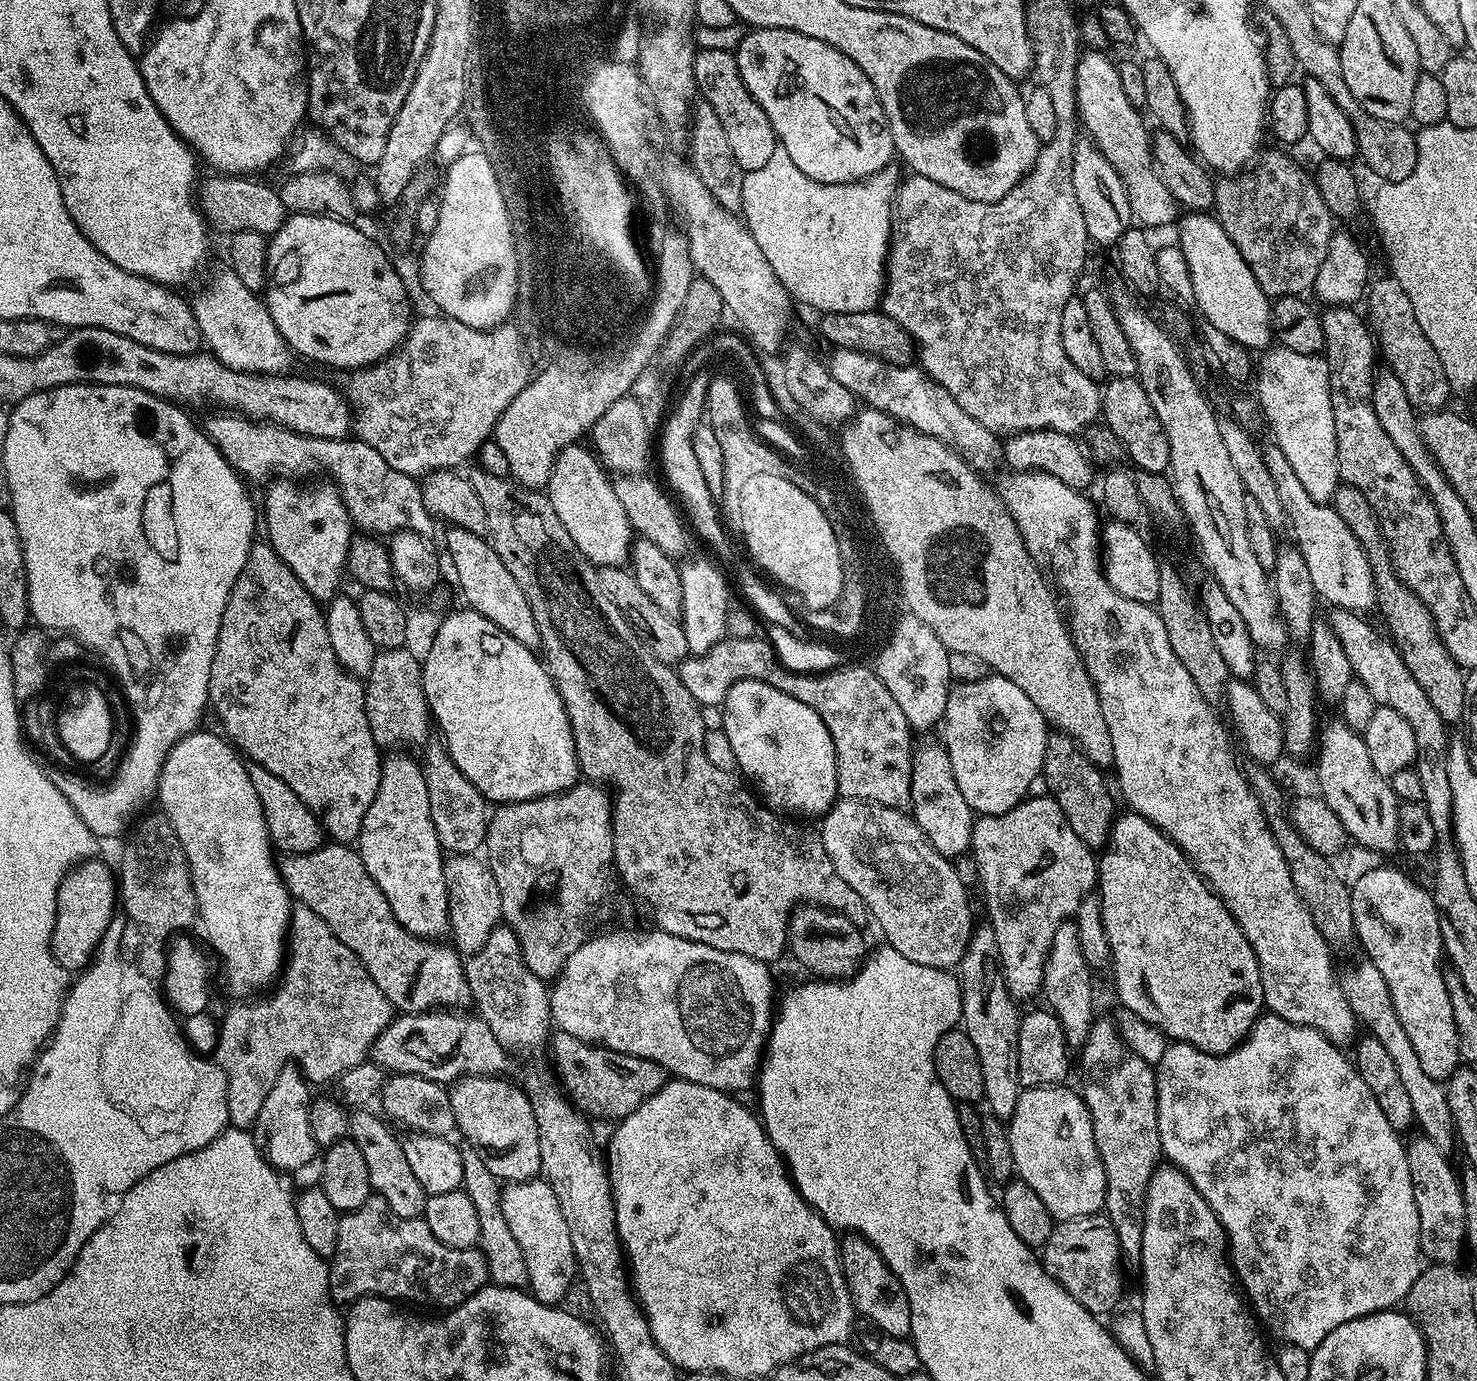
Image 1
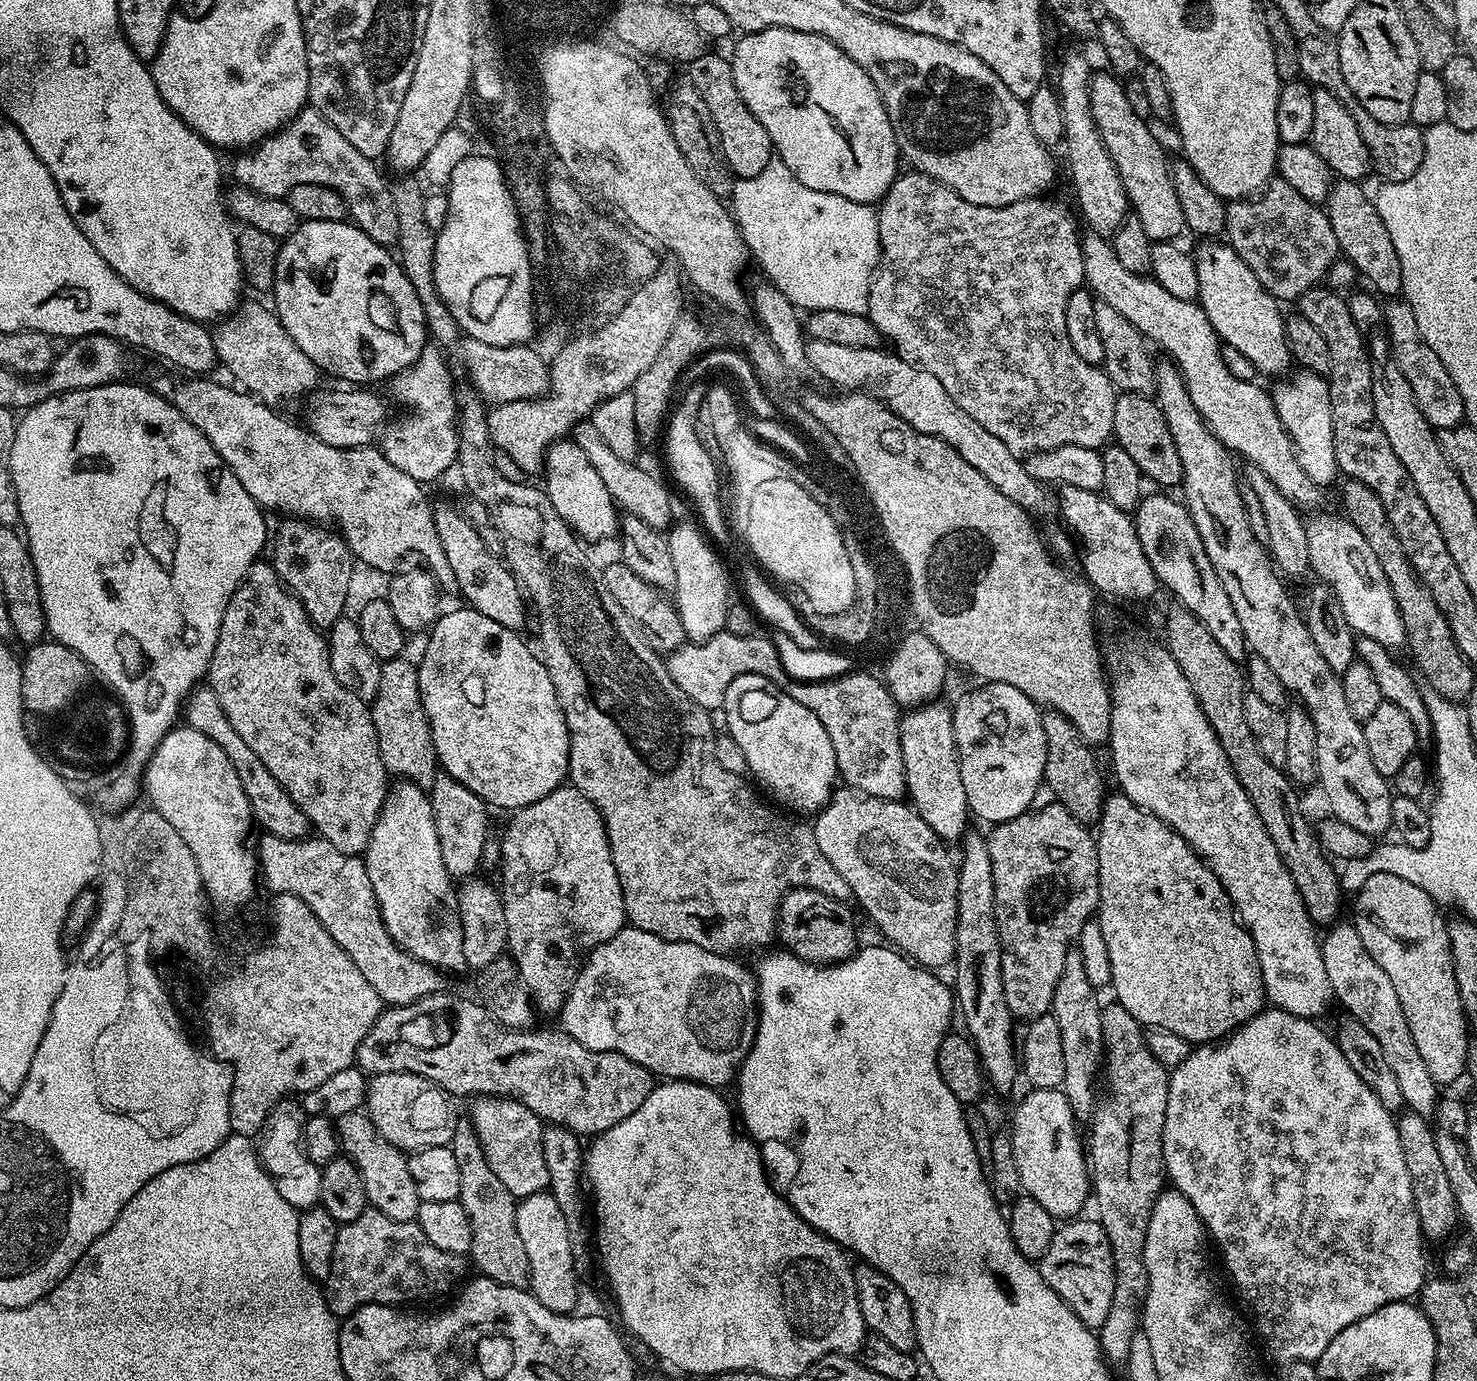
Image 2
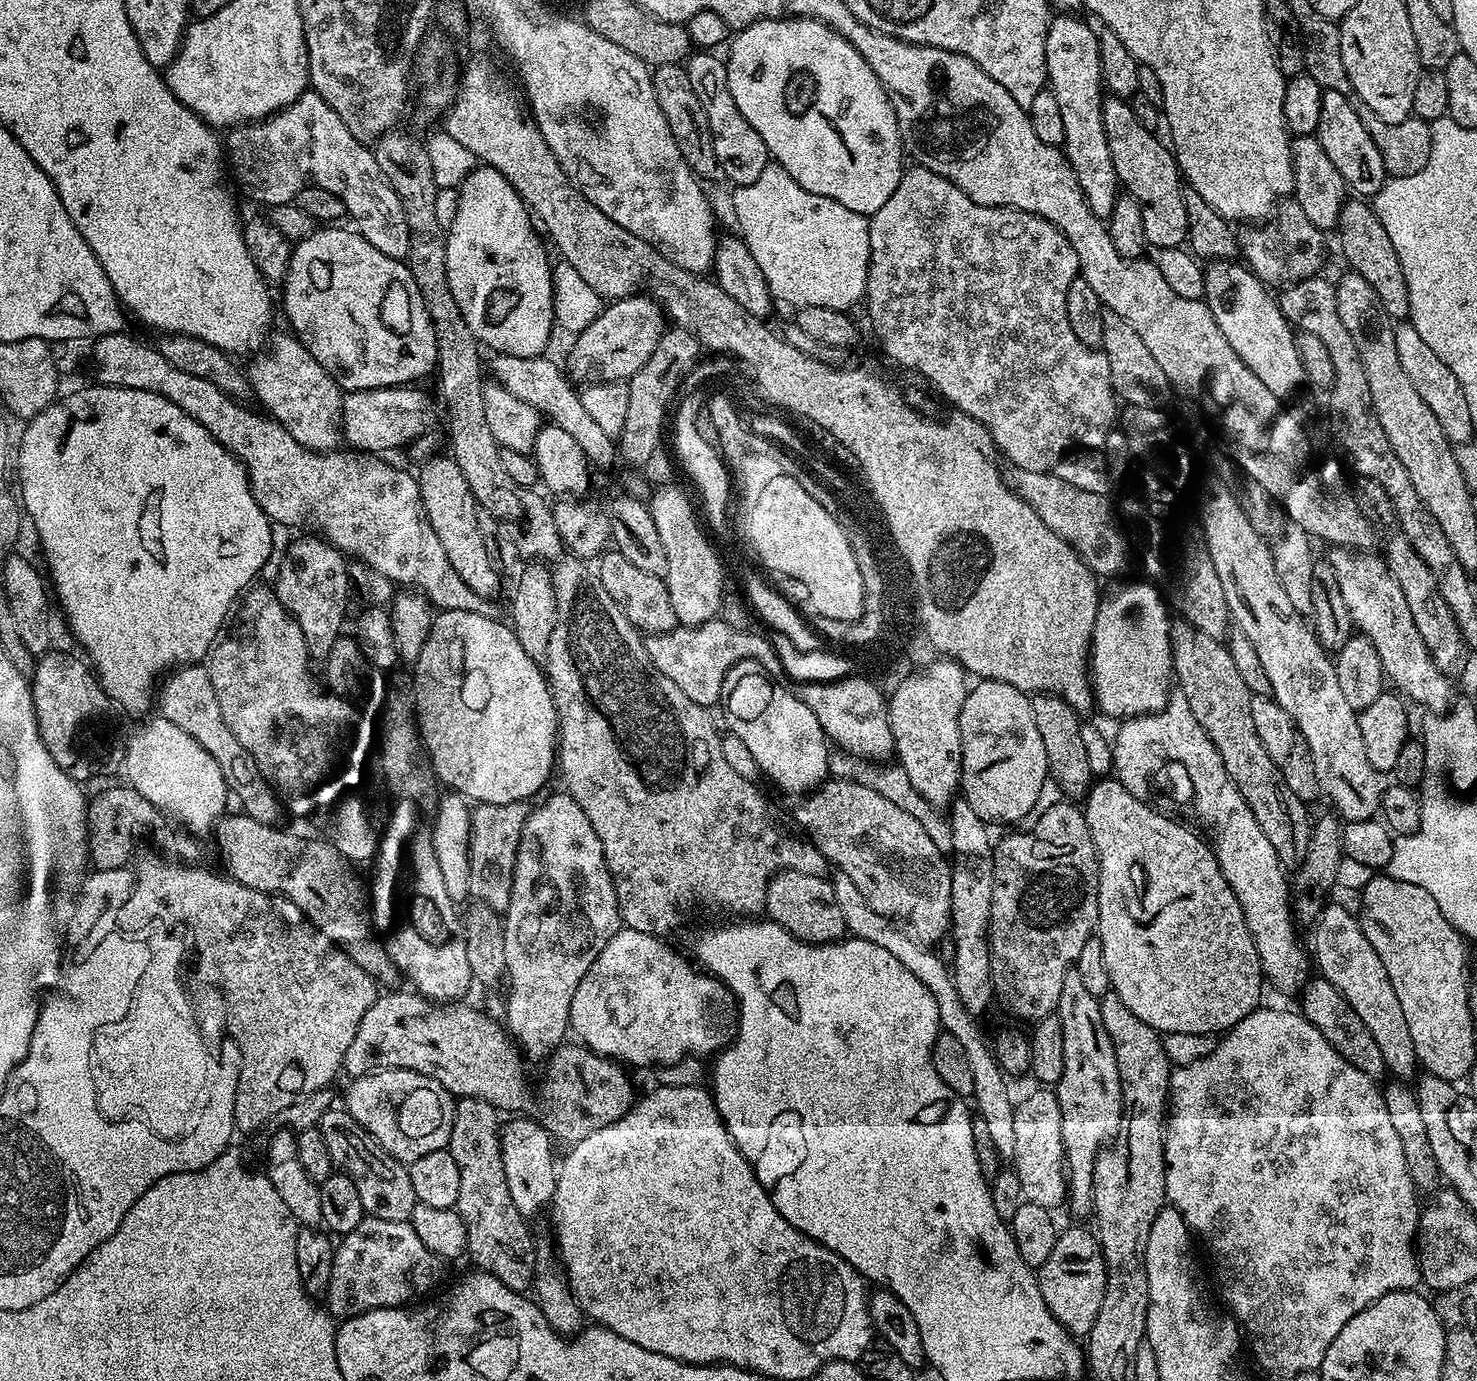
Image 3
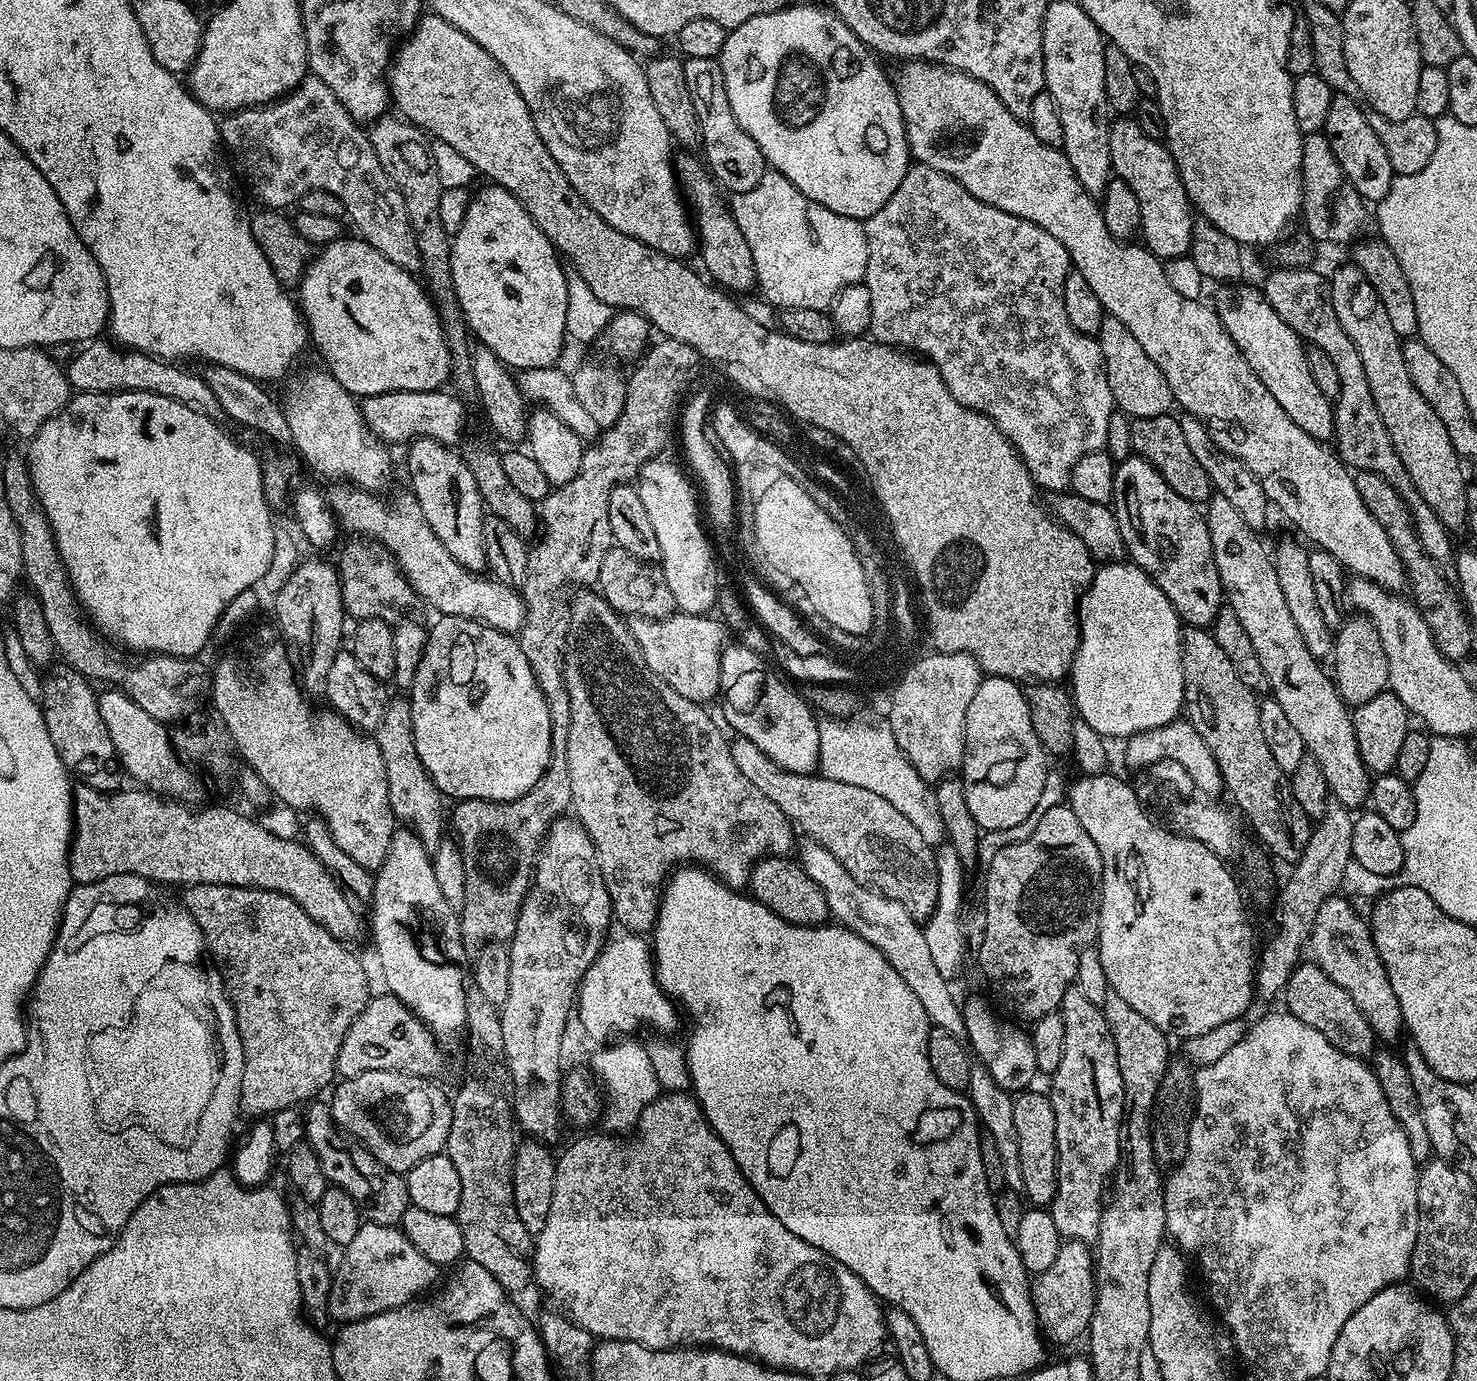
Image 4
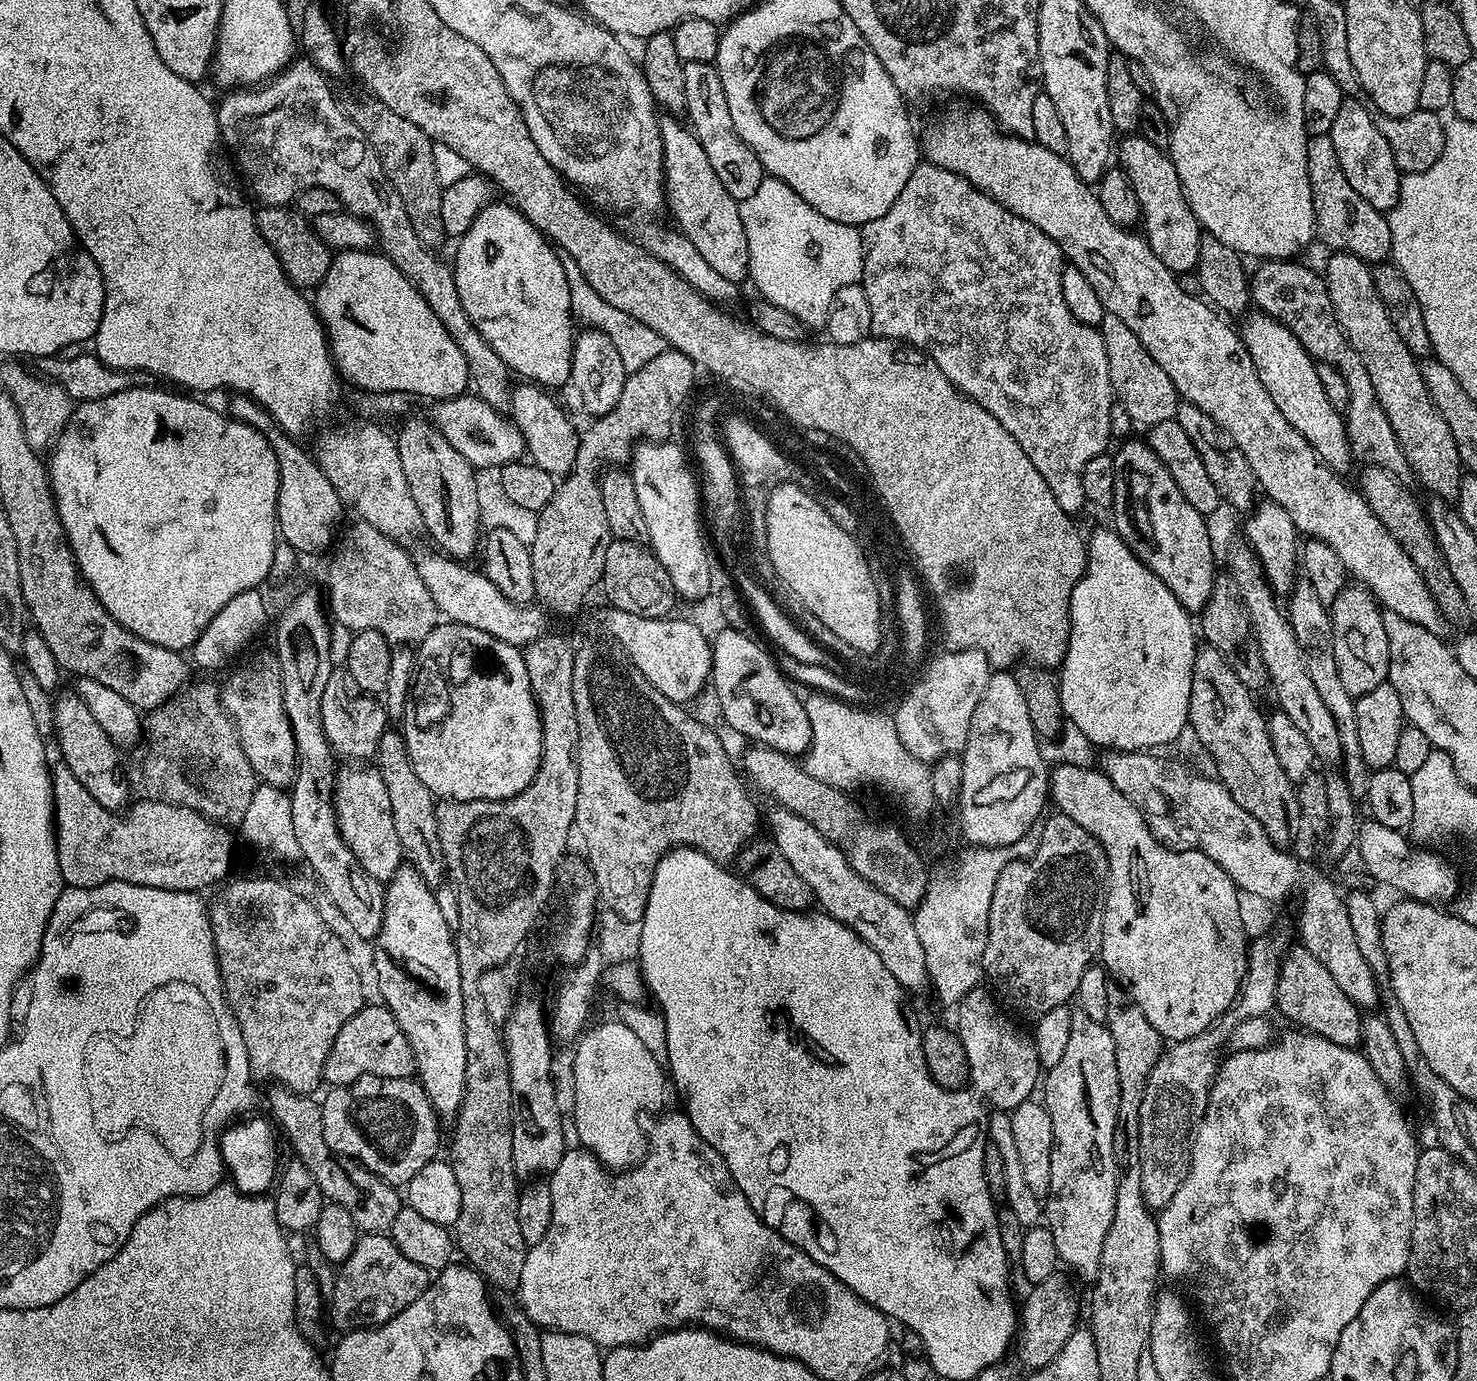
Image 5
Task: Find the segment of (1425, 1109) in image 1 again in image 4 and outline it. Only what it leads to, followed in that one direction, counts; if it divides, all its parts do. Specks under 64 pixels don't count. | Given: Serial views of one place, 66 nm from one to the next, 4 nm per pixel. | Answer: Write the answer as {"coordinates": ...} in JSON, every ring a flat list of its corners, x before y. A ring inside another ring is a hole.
{"coordinates":[[1337,894,1318,906,1310,941,1311,959,1334,982,1338,982,1338,986,1342,986,1350,998,1354,998,1354,1006,1358,1006,1366,1022,1370,1022,1377,1041,1392,1046,1400,1032,1402,1036,1405,1031,1402,1006,1398,1006,1398,998,1394,998,1394,986,1390,986,1390,978,1372,941,1369,921,1365,917,1363,920,1352,909,1352,904,1351,899]]}

